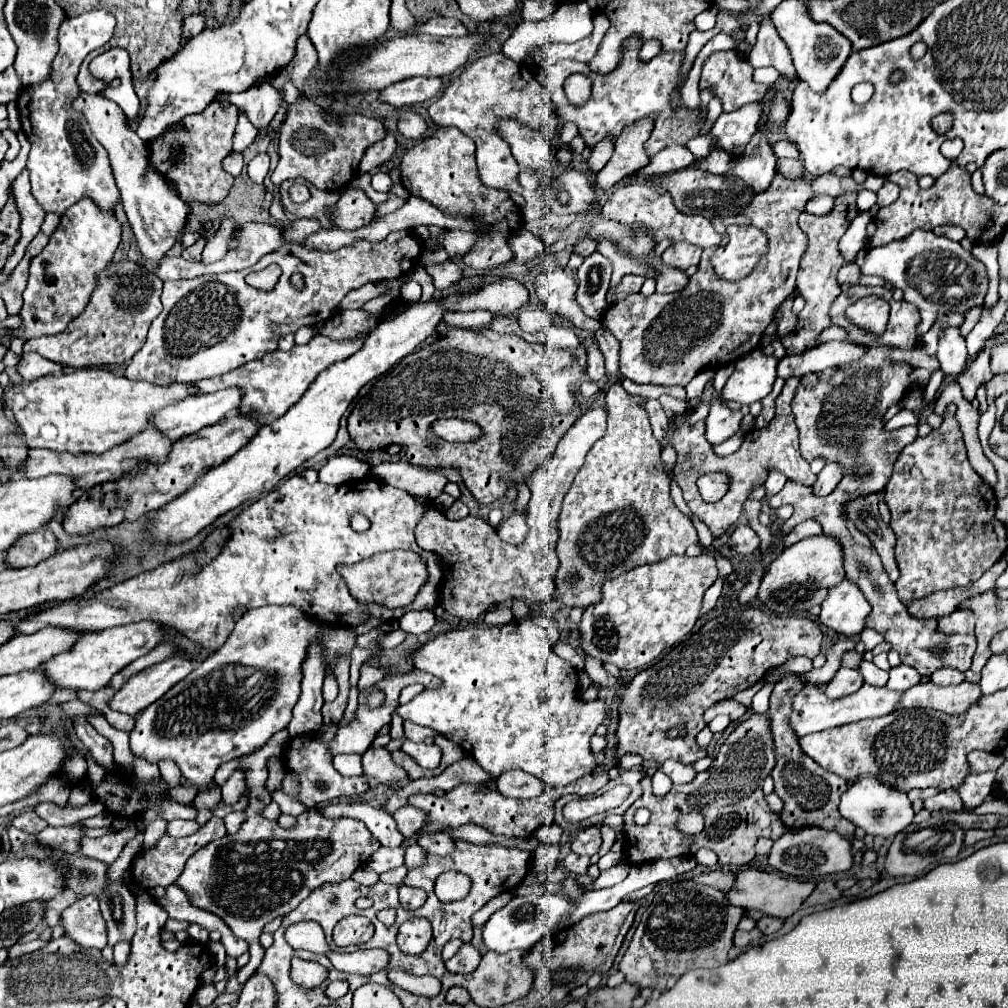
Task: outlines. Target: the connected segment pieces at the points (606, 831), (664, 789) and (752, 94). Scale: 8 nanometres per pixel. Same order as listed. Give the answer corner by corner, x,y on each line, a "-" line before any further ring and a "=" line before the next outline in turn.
602,825
600,827
600,833
602,833
602,847
600,847
600,855
604,855
604,853
608,853
610,851
610,847
612,847
612,843
616,841
616,833
614,833
614,829
610,829
610,827
606,827
606,825
=
656,771
656,773
652,775
652,787
654,787
654,793
656,793
656,795
664,795
664,793
668,793
668,789
672,787
672,781
670,781
670,777
664,775
662,771
=
736,51
712,53
702,67
700,89
714,87
714,95
722,99
722,111
736,111
766,95
766,85
754,83
752,71
746,59
738,59

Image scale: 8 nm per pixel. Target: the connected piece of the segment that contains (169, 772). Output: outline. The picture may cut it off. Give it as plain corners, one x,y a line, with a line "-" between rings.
169,759
159,761
158,767
160,769
162,779
170,788
175,788
181,784
181,772
173,761
170,761

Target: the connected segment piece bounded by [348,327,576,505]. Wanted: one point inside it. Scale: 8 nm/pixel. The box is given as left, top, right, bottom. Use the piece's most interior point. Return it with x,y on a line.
483,377

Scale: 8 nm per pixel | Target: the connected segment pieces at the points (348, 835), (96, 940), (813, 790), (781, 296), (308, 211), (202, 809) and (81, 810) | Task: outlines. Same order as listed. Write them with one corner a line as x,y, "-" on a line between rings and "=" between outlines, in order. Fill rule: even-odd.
282,731
278,737
274,737
274,741
270,741
270,745
266,745
266,749
218,767
218,773
214,775
216,785
224,785
234,771
244,773
248,791
248,805
244,809
246,821
240,825
238,833
226,835
198,849
176,881
176,885
182,885
182,889
188,893
192,905
216,913
226,921
236,937
248,941
250,961
236,973
242,987
262,963
264,949
258,943
262,927
278,915
298,907
298,903
316,887
350,879
358,865
366,863
368,857
380,847
380,841
358,819
326,819
316,811
304,811
298,815
298,825
292,831
286,831
278,827
276,821
262,815
264,807
268,805
268,759
282,755
288,741
290,735
=
96,895
82,897
64,909
60,925
64,927
64,937
70,937
80,947
104,949
106,945
106,925
=
786,677
774,685
772,697
770,697
770,725
772,725
772,735
774,735
774,745
776,745
776,769
772,771
774,779
774,793
784,801
784,809
780,813
780,819
788,829
800,829
806,825
816,825
828,831
838,831
844,839
852,841
854,837
854,825
844,819
838,813
838,801
840,795
848,789
848,783
822,769
814,759
810,759
806,753
802,753
798,735
790,727
790,713
792,713
792,701
796,693
804,689
804,683
798,677
=
776,173
776,177
770,183
771,186
754,197
752,205
748,205
744,213
740,213
736,217
714,219
712,221
712,225
718,233
724,233
724,229
728,225
752,225
752,227
758,227
758,229
768,233
770,251
764,255
764,261
760,261
756,265
756,269
746,279
742,279
738,283
730,283
730,281
724,281
724,279
716,277
716,273
710,265
712,249
704,249
698,271
690,277
690,283
686,285
686,289
676,291
676,293
668,293
668,295
648,295
648,297
644,297
642,293
636,293
636,295
628,295
626,299
608,307
608,311
602,317
602,325
620,343
620,373
634,383
688,385
688,381
694,379
704,367
710,367
710,365
722,367
722,365
728,365
728,363
736,361
740,357
740,355
736,355
736,351
740,347
744,347
746,343
748,343
748,353
752,349
758,349
762,333
768,327
768,323
772,321
774,309
796,289
798,263
800,263
800,259
806,251
806,243
808,243
806,233
798,227
798,215
804,211
806,201
812,199
814,195
836,197
842,191
846,193
846,189
878,191
882,187
882,183
884,183
884,177
878,177
878,175
868,175
862,185
856,185
852,177
842,177
840,179
840,177
830,175
830,173
820,175
816,179
806,179
806,175
802,175
796,181
790,179
790,177
784,177
782,173
=
297,178
295,181
302,181
302,184
305,184
310,190
310,199
306,201
306,203
302,203
302,205
298,205
298,203
294,203
292,199
290,199
290,193
280,193
282,195
282,205
284,205
284,209
286,211
290,211
292,215
296,215
296,217
316,217
318,221
322,221
322,225
328,229
328,227
332,227
330,225
330,219
326,217
326,207
330,207
330,205
334,205
336,201
338,201
338,197
340,197
340,193
338,191
334,191
334,193
328,193
328,191
320,191
320,189
316,189
314,185
311,185
304,178
=
218,787
199,792
199,797
194,799
192,805
194,805
196,811
198,811
196,821
198,821
200,825
212,817
212,811
214,811
214,807
220,803
220,799
222,799
222,797
220,797
220,789
218,789
=
96,799
90,801
90,803
84,805
84,807
78,807
78,809
74,809
74,807
70,807
70,805
66,805
64,809
58,809
58,807
52,805
52,803
43,802
36,807
36,813
44,819
49,826
63,827
74,825
74,823
78,823
78,821
82,821
82,819
88,819
88,817
94,817
94,815
100,815
102,809
104,809
104,805
98,803

